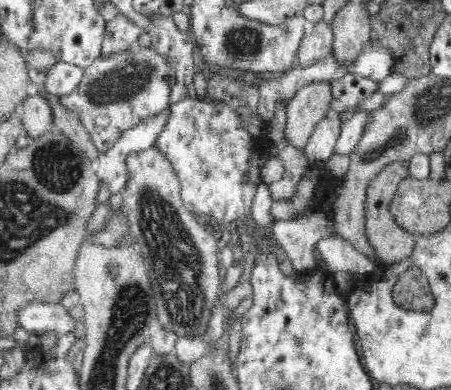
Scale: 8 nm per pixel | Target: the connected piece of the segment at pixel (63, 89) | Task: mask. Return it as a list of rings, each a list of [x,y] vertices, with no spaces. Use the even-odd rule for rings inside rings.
[[[58,62],[47,74],[44,86],[48,93],[63,98],[80,87],[84,70],[70,64]]]

